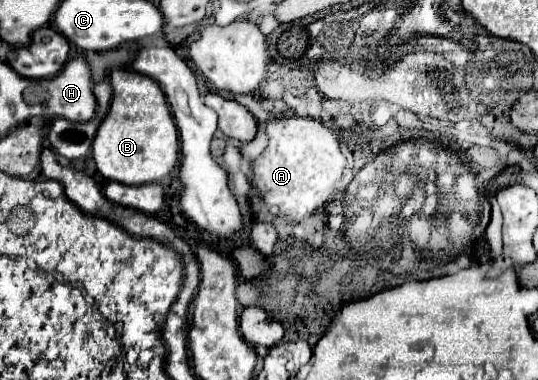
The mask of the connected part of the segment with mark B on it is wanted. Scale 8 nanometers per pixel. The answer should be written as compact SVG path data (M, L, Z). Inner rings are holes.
M114 70L110 82L114 90L112 104L92 144L96 168L104 178L128 186L160 182L180 164L178 128L166 96L152 78L132 70Z

